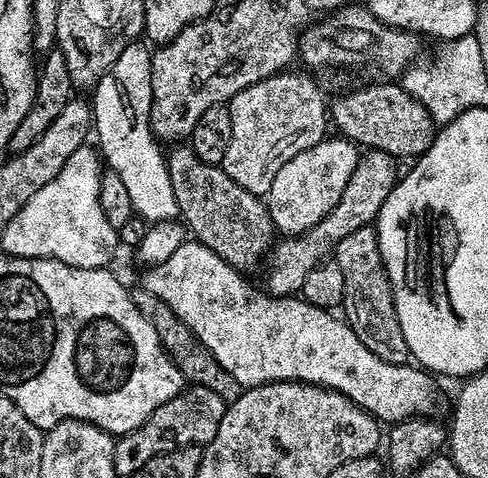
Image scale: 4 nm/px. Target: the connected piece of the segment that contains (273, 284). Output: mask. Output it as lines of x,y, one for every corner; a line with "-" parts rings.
368,150
358,158
355,171
351,171
351,179
347,179
347,187
343,187
343,195
339,195
339,203
331,207
329,214
319,219
315,227
286,236
270,248
267,264
264,266
264,288
269,296
292,297
300,294
303,279
307,279
307,274
315,267
330,260
336,254
339,243
347,239
347,235
359,231
359,227
367,227
376,222
383,203
387,203
387,195
391,195
393,186
399,180
399,172
397,173
395,165
396,160
389,153

